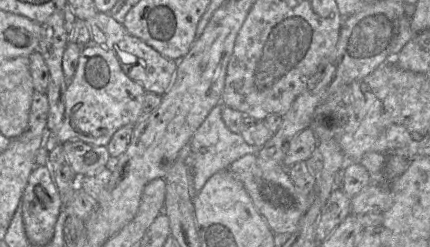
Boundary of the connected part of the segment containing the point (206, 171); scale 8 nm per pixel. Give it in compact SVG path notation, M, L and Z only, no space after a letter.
M221 102L210 111L189 142L188 167L191 169L193 195L203 188L211 176L217 172L228 170L229 166L237 159L248 154L256 155L260 150L259 147L248 145L241 134L235 134L228 129L222 119L223 107Z

